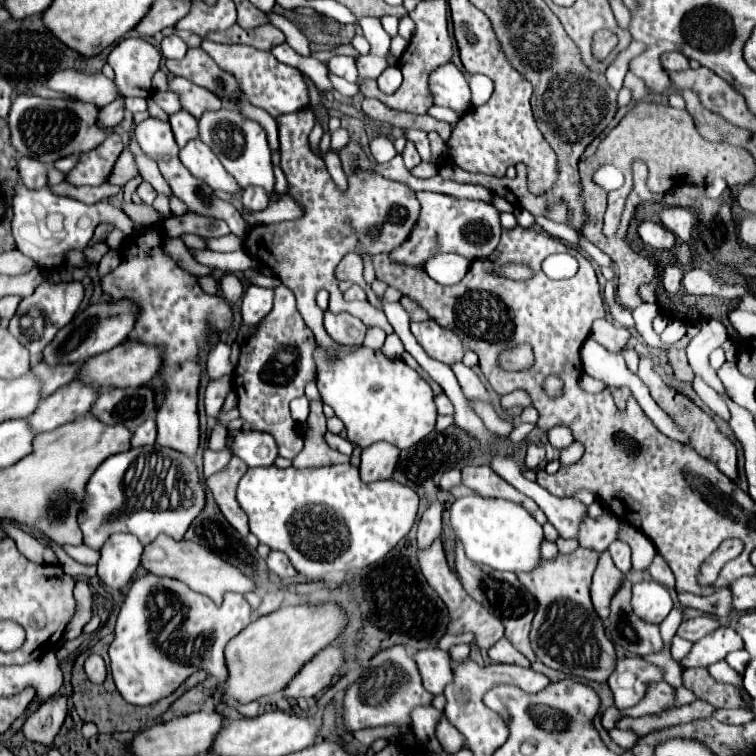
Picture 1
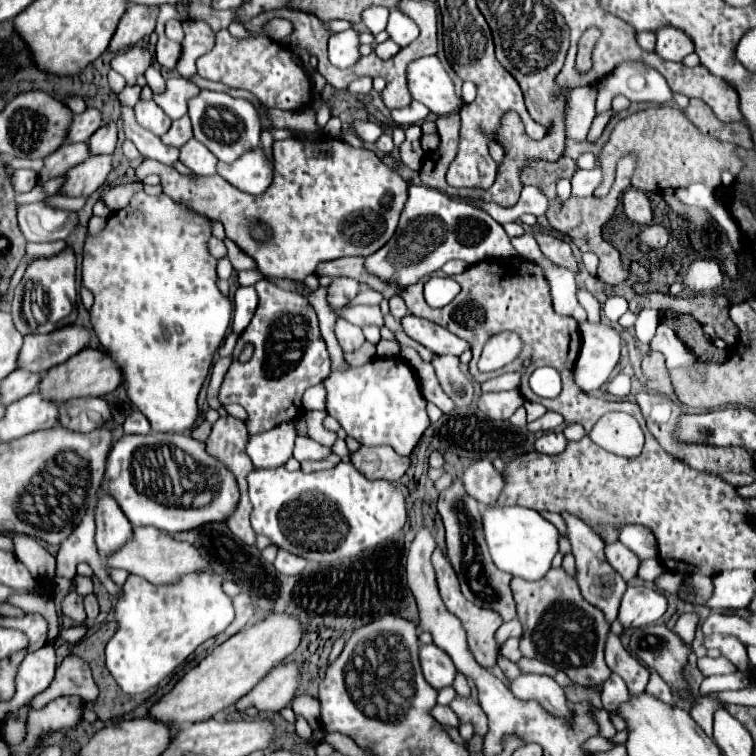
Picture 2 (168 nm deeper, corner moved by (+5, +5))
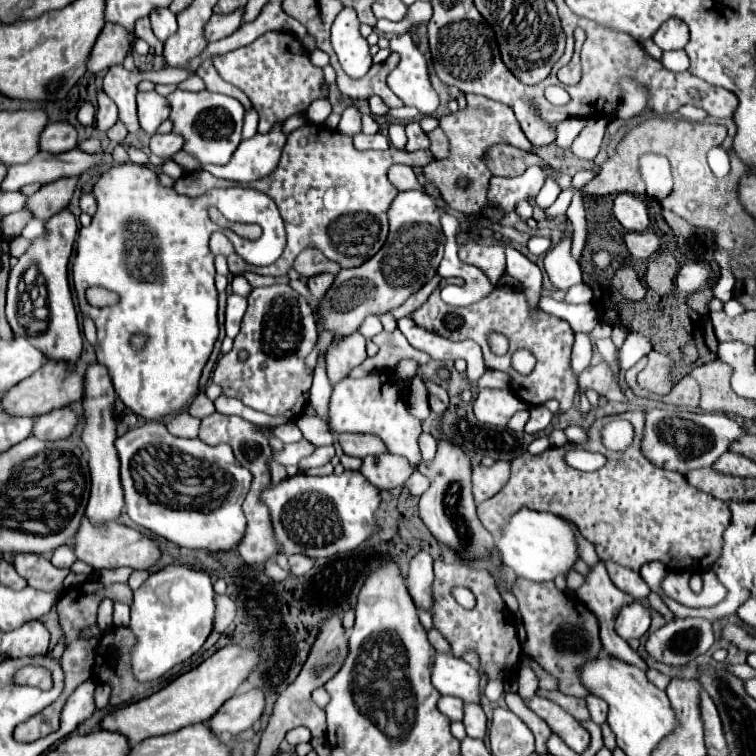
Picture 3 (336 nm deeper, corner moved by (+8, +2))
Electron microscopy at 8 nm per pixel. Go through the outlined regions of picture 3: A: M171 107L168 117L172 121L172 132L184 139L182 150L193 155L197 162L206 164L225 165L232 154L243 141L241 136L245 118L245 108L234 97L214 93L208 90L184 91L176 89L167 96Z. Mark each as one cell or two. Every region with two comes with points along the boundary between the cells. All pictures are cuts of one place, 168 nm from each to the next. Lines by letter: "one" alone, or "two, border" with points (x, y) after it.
A: one

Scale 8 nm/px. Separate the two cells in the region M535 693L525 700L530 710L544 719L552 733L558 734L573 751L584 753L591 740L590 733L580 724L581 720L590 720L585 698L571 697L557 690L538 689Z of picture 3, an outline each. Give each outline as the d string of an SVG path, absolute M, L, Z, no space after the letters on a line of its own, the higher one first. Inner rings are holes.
M538 689L536 692L540 697L545 697L554 703L557 703L560 708L564 709L565 713L568 713L574 719L590 720L588 708L586 708L585 698L571 697L565 695L561 691L547 691L544 689Z
M538 694L525 700L525 703L532 712L544 719L549 728L552 729L552 733L558 734L573 751L581 754L588 749L591 740L590 733L584 729L579 720L565 713L564 709L560 708L557 703L540 697Z

